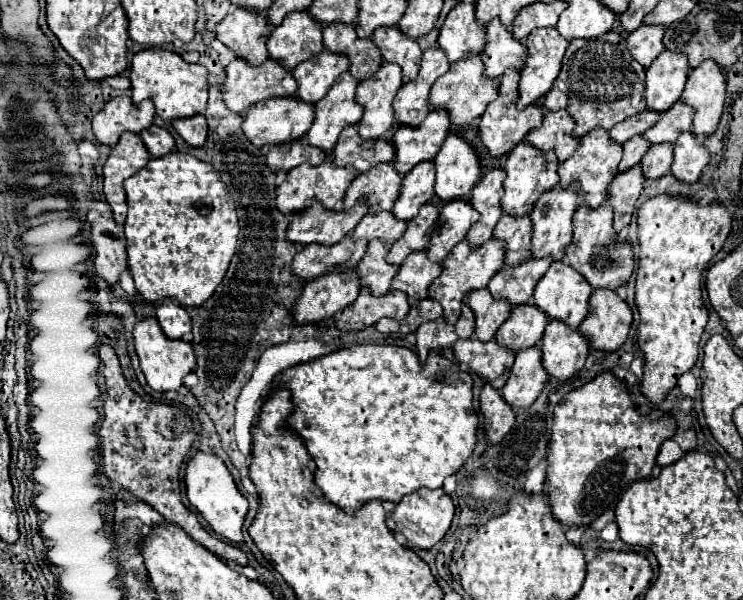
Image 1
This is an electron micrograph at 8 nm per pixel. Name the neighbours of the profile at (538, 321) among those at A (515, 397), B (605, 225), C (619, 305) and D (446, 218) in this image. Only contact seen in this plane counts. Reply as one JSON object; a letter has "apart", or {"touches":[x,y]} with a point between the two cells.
{"A":{"touches":[527,348]},"B":"apart","C":"apart","D":"apart"}

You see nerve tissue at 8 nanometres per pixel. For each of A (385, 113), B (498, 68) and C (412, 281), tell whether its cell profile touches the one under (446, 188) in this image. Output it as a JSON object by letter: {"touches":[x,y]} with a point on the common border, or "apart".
{"A":"apart","B":"apart","C":"apart"}

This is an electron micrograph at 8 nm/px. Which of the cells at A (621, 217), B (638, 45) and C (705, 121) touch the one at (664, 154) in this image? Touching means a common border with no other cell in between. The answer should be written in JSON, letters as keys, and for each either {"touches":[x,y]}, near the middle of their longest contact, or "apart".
{"A":{"touches":[642,172]},"B":"apart","C":"apart"}

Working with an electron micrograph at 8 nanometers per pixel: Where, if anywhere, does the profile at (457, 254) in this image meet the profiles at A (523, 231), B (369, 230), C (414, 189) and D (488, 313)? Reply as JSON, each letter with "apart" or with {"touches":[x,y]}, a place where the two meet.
{"A":{"touches":[503,249]},"B":"apart","C":"apart","D":{"touches":[473,289]}}

